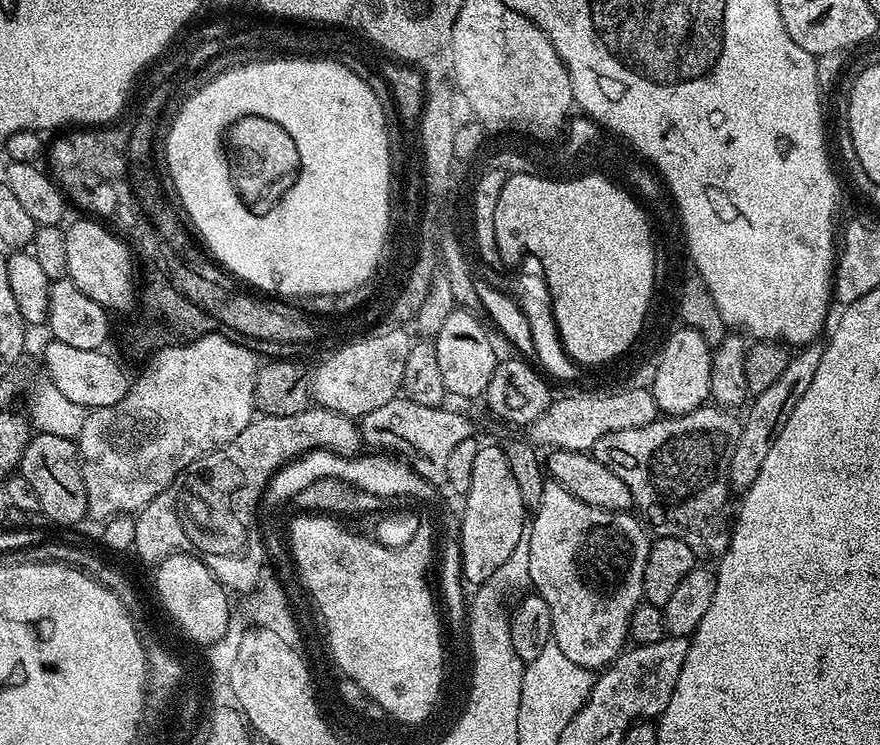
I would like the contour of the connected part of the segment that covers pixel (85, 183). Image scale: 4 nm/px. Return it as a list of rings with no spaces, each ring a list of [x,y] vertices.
[[[129,125],[104,126],[91,130],[74,130],[68,136],[58,139],[48,148],[49,173],[60,186],[65,197],[72,201],[83,213],[97,216],[106,208],[106,200],[112,202],[120,200],[120,196],[126,192],[124,188],[124,170],[127,168],[127,150],[132,129]]]

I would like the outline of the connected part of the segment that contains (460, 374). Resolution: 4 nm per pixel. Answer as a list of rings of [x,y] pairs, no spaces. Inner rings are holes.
[[[453,310],[434,338],[445,390],[464,400],[483,397],[486,386],[490,386],[490,374],[494,374],[498,363],[498,355],[491,346],[490,332],[480,325],[479,319],[481,317],[475,311]]]

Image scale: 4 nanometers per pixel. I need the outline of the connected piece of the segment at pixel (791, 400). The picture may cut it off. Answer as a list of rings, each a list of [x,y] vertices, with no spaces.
[[[813,342],[807,346],[801,347],[800,352],[789,359],[786,370],[782,370],[782,375],[778,377],[778,382],[774,382],[767,390],[762,390],[747,405],[746,413],[748,417],[743,417],[740,434],[736,437],[736,445],[730,458],[730,470],[728,471],[728,486],[733,493],[743,494],[758,478],[758,470],[762,470],[762,462],[766,462],[766,454],[770,454],[770,446],[778,438],[782,426],[794,414],[794,406],[798,406],[798,398],[806,394],[810,387],[810,382],[814,379],[814,374],[818,370],[818,362],[822,362],[824,353],[824,344]]]

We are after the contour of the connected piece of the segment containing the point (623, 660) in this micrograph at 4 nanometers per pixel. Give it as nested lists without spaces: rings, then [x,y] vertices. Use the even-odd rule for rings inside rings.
[[[669,635],[654,643],[636,644],[621,652],[600,674],[606,682],[620,682],[618,694],[622,690],[622,714],[618,712],[618,716],[622,718],[622,724],[631,725],[638,719],[652,720],[664,712],[677,685],[689,646],[687,637]]]

